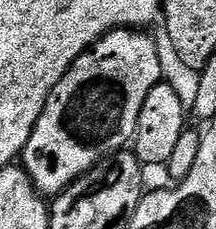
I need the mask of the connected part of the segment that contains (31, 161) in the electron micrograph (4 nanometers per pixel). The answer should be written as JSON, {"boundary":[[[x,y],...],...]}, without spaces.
{"boundary":[[[138,28],[109,30],[95,46],[85,50],[75,62],[70,63],[70,71],[56,84],[56,88],[52,88],[52,92],[44,104],[44,112],[40,112],[40,120],[36,120],[32,136],[28,138],[28,144],[22,149],[20,155],[21,165],[24,167],[26,175],[34,181],[34,186],[38,189],[39,194],[43,196],[63,194],[77,178],[82,178],[93,166],[100,165],[103,160],[109,158],[112,154],[125,151],[133,143],[136,124],[140,120],[140,108],[144,108],[144,100],[148,100],[148,92],[152,92],[152,88],[156,88],[156,84],[163,81],[164,78],[164,74],[162,74],[162,54],[158,51],[157,44],[146,34],[149,33]]]}

